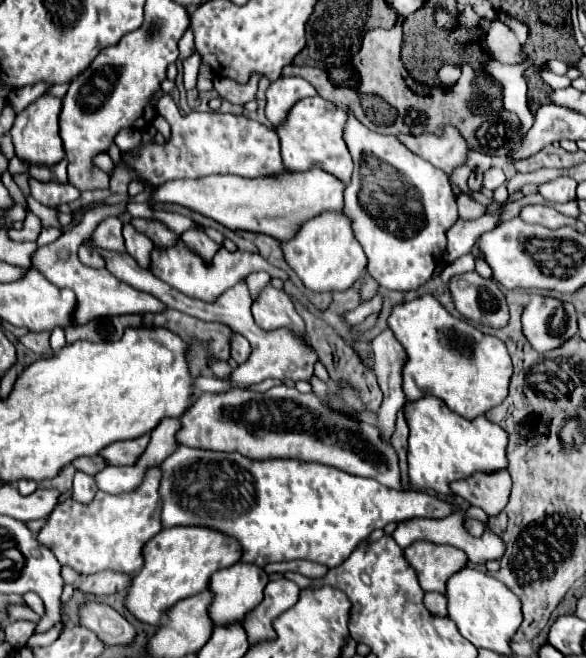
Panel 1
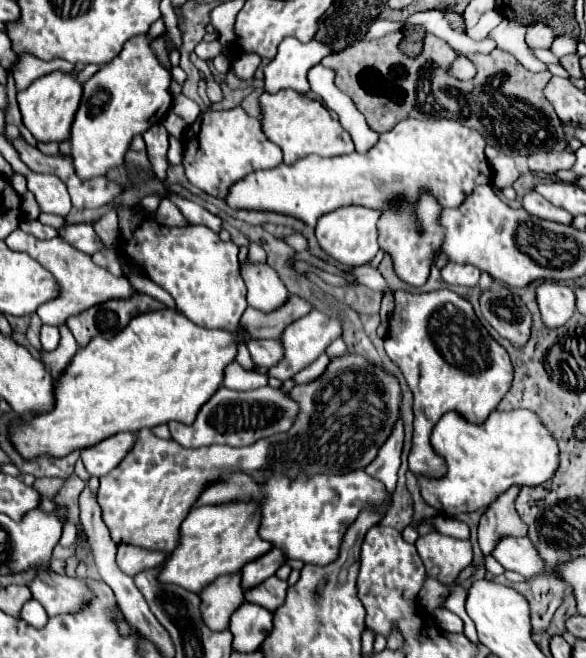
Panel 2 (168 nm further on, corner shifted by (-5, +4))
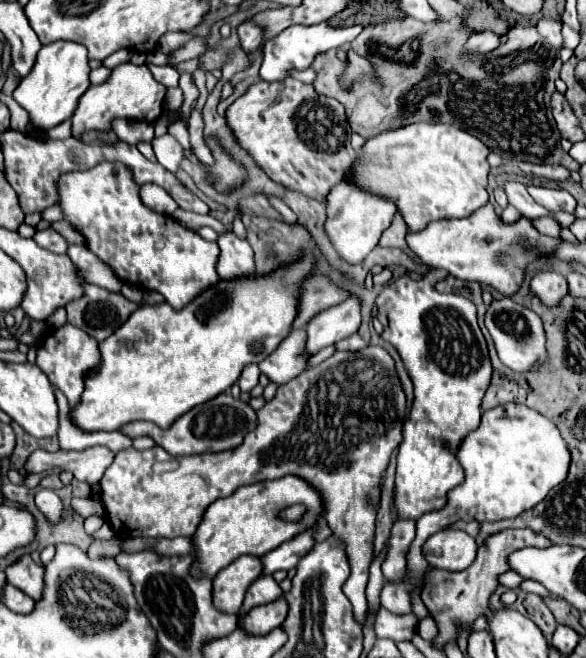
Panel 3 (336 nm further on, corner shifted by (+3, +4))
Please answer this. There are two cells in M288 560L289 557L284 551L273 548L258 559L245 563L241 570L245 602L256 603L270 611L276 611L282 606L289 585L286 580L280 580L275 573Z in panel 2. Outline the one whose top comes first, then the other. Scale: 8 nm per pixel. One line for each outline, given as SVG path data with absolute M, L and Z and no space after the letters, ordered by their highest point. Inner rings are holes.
M273 548L268 553L258 557L258 559L245 563L244 568L241 570L242 587L246 590L262 583L268 577L275 575L278 568L286 564L288 560L289 557L286 556L284 551Z
M272 575L255 587L246 589L245 602L256 603L265 610L276 611L284 603L288 587L286 580L282 581L276 575Z

